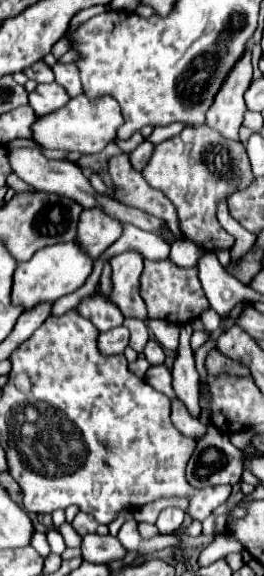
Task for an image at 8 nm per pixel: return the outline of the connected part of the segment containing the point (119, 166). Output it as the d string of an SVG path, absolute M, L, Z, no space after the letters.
M121 153L109 161L109 175L113 179L113 185L119 187L117 197L121 203L139 207L155 217L161 217L163 221L167 221L167 227L173 231L173 235L177 239L183 239L173 203L163 197L161 191L147 185L141 173L131 167L127 153Z

